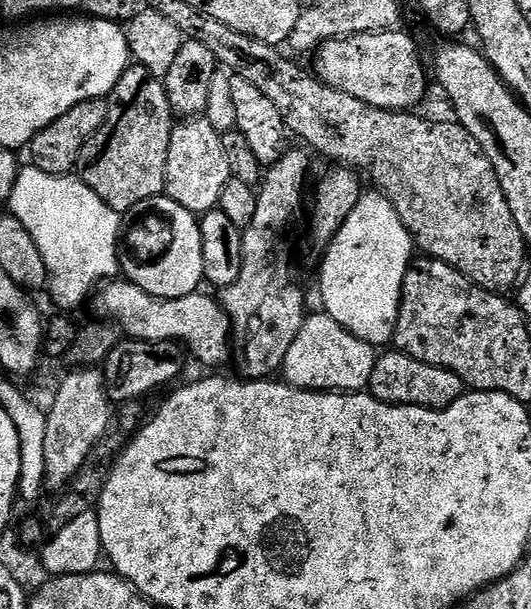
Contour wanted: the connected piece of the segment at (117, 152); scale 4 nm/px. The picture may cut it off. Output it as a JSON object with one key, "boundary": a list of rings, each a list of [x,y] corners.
{"boundary":[[[139,65],[129,66],[128,70],[122,73],[118,85],[114,85],[111,95],[107,96],[107,101],[106,121],[102,129],[98,129],[98,133],[94,133],[90,141],[86,141],[76,162],[75,174],[110,209],[117,213],[127,213],[134,209],[134,205],[138,205],[138,201],[165,194],[166,157],[170,153],[174,116],[170,101],[166,97],[163,78],[151,75],[146,68]]]}

